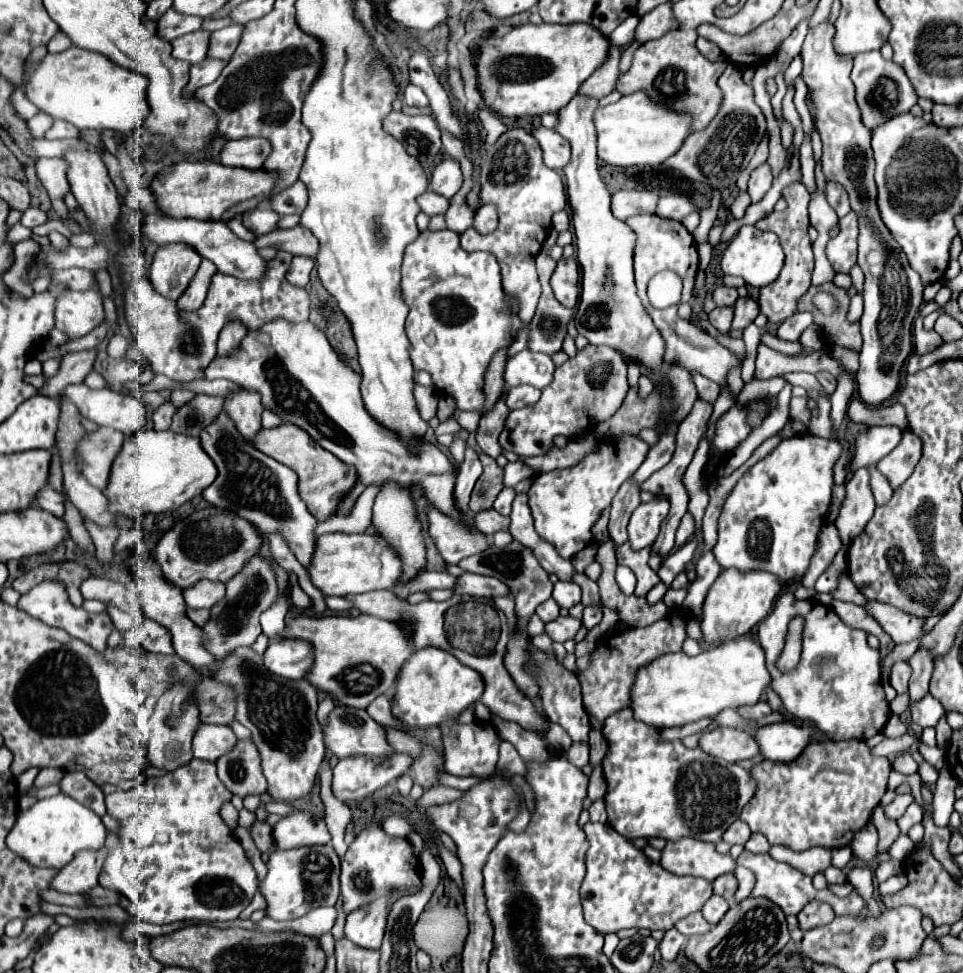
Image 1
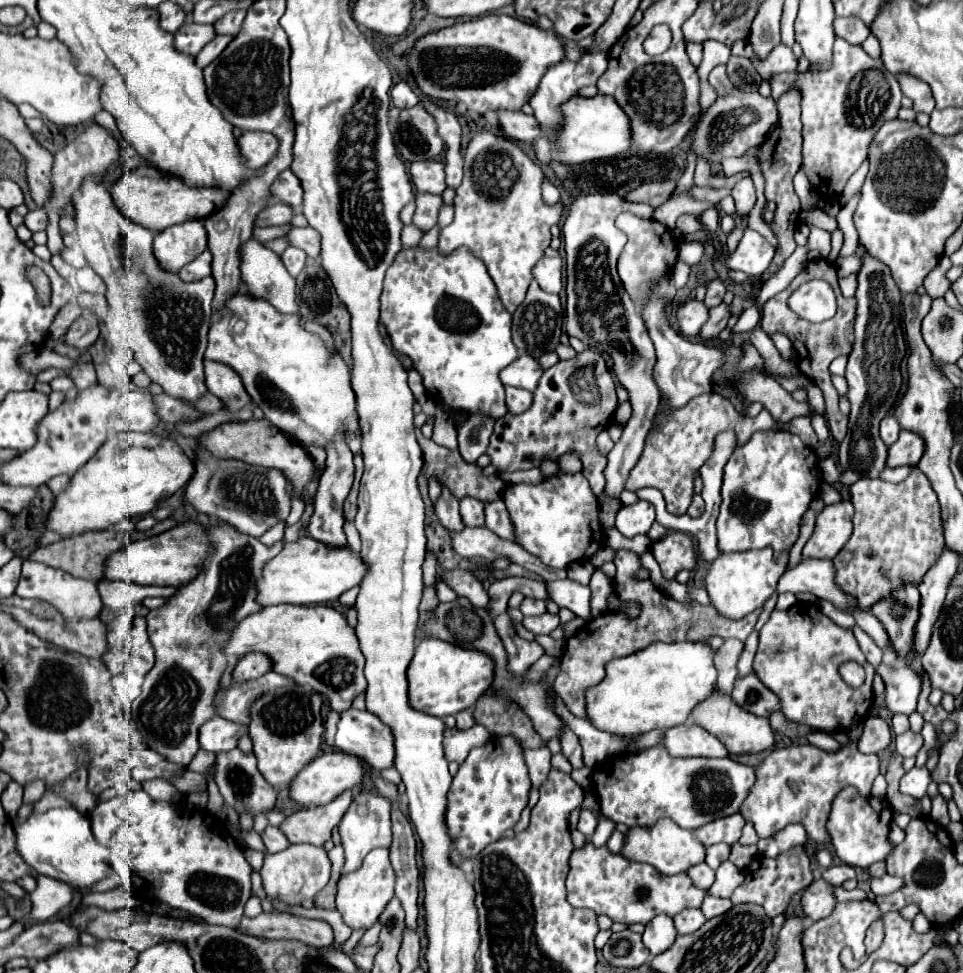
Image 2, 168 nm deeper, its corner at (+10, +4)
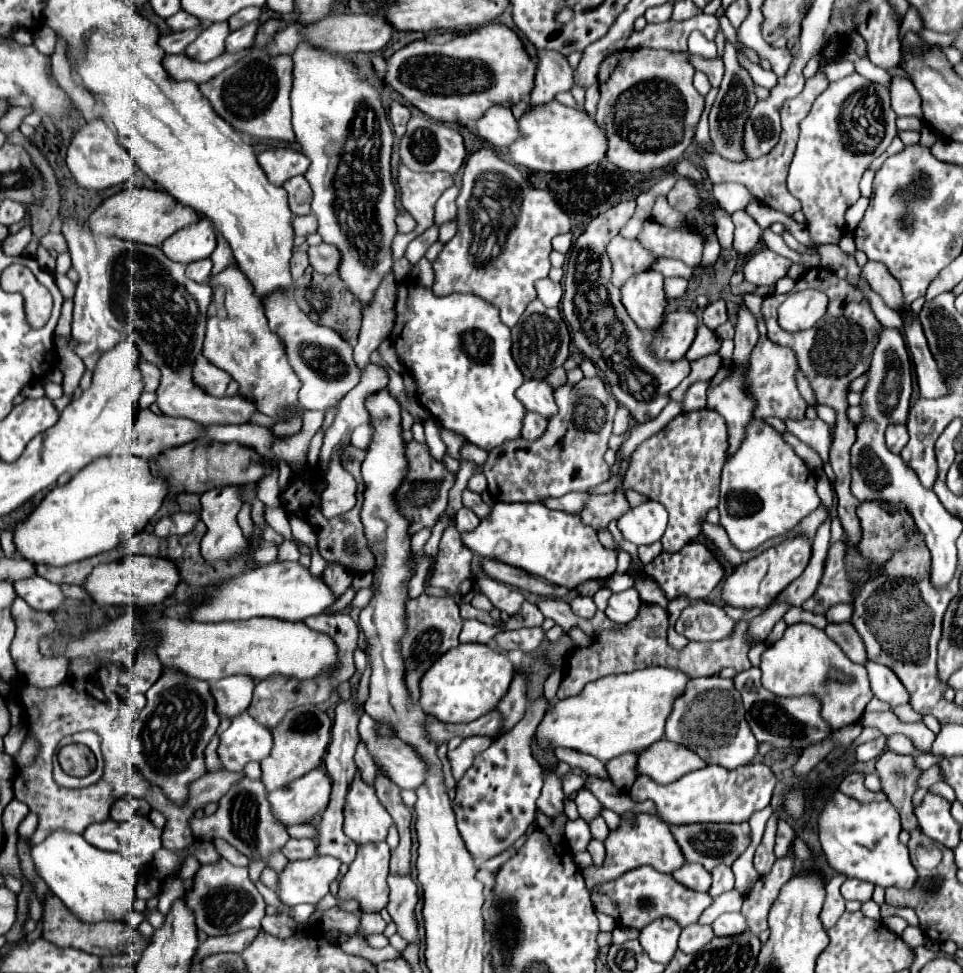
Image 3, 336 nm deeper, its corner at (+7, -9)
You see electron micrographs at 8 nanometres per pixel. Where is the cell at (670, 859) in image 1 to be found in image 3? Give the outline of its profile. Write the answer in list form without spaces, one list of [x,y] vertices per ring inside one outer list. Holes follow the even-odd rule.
[[[639,814],[635,822],[633,820],[621,820],[619,828],[613,830],[609,834],[609,838],[605,840],[605,848],[607,848],[607,856],[605,856],[603,866],[589,866],[589,868],[581,870],[587,888],[593,888],[599,882],[615,880],[621,874],[635,870],[639,866],[651,864],[655,870],[659,870],[663,874],[673,874],[675,870],[679,870],[679,866],[685,864],[683,852],[679,850],[675,836],[671,836],[671,828],[655,814]]]

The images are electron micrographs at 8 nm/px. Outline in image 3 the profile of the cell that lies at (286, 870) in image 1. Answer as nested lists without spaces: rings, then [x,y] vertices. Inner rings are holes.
[[[331,856],[289,862],[277,876],[275,892],[291,908],[303,902],[319,904],[329,894],[331,882],[339,876],[339,866],[341,862]]]

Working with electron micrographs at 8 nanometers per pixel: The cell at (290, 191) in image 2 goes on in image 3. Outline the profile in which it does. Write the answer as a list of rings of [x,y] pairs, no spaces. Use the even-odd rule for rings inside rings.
[[[295,176],[295,178],[289,178],[283,184],[283,188],[289,192],[289,208],[291,208],[291,212],[295,216],[309,214],[309,206],[311,206],[311,198],[313,198],[309,182],[303,176]]]

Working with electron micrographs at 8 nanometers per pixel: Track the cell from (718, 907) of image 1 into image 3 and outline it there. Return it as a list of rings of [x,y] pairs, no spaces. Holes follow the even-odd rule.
[[[721,914],[711,926],[715,936],[735,936],[747,930],[747,922],[741,914]]]

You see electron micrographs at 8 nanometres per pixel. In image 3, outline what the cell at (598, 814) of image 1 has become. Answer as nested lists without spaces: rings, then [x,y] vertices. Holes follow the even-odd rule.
[[[591,840],[589,842],[589,846],[587,846],[587,852],[593,856],[593,864],[595,866],[601,866],[603,864],[603,858],[605,858],[605,846],[603,846],[603,842],[599,842],[599,840]]]

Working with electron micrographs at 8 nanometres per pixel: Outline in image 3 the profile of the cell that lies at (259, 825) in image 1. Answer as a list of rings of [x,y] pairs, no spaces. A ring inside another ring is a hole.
[[[289,838],[281,852],[287,856],[287,860],[303,860],[303,858],[311,858],[311,856],[315,856],[315,842],[311,842],[309,838],[303,838],[303,840]]]

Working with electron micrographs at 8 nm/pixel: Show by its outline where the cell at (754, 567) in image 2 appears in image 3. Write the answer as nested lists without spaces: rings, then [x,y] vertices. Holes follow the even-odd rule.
[[[799,536],[795,540],[787,540],[779,546],[773,546],[769,550],[761,552],[759,556],[739,564],[737,568],[733,568],[731,574],[727,574],[727,578],[723,580],[723,586],[721,586],[721,600],[733,608],[765,610],[805,570],[809,558],[811,558],[811,540],[807,540],[803,536]]]

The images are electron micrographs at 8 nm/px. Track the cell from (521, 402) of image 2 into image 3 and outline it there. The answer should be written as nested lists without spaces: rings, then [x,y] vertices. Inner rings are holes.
[[[527,412],[523,418],[523,430],[521,436],[527,440],[535,440],[539,438],[547,428],[547,418],[539,418],[539,414],[531,414]]]

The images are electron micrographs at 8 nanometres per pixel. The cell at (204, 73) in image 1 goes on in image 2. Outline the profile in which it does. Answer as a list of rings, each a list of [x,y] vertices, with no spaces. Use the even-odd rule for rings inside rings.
[[[216,35],[198,55],[196,55],[196,65],[200,67],[200,69],[204,69],[206,65],[210,65],[224,49],[226,49],[226,45],[232,41],[234,37],[230,37],[230,35]]]

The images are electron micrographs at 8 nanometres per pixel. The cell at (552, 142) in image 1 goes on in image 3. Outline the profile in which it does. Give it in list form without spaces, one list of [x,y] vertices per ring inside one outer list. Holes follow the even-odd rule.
[[[491,106],[483,118],[477,120],[479,136],[495,148],[507,148],[515,138],[519,138],[517,118],[511,114],[511,108]]]

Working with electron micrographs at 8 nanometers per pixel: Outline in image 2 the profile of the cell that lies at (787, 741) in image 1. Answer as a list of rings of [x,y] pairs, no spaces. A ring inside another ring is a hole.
[[[718,689],[710,697],[706,697],[704,701],[700,701],[694,707],[694,711],[690,713],[690,717],[692,717],[692,721],[696,725],[700,725],[702,729],[706,729],[720,743],[724,743],[724,747],[728,749],[730,755],[760,753],[760,751],[770,749],[774,745],[774,731],[770,729],[768,719],[760,719],[760,717],[748,713],[746,709],[742,709],[740,705],[736,705],[730,695],[722,695]]]

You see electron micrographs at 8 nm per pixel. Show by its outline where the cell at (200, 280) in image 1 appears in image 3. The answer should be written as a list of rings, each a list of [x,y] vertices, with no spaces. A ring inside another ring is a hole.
[[[205,258],[205,260],[197,260],[197,262],[193,262],[193,264],[187,266],[187,278],[191,278],[191,280],[203,284],[203,282],[209,280],[211,266],[213,266],[213,264],[211,264],[209,258]]]

